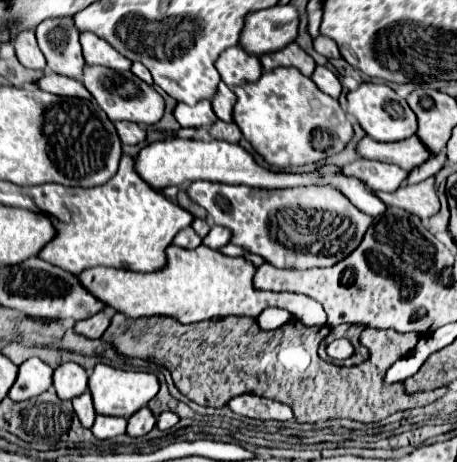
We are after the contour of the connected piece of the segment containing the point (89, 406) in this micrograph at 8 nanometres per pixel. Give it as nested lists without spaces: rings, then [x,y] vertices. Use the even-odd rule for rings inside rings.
[[[85,391],[83,395],[79,395],[77,399],[73,399],[73,407],[75,407],[75,413],[79,417],[79,421],[83,423],[85,429],[91,429],[93,423],[95,423],[95,409],[93,409],[93,399],[91,399],[91,393]]]

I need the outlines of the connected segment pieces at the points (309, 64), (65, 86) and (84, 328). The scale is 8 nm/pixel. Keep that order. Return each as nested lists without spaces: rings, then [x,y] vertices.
[[[289,43],[275,53],[261,55],[261,65],[265,71],[271,71],[275,67],[297,67],[307,77],[311,77],[315,71],[315,61],[297,43]]]
[[[57,73],[43,75],[37,81],[37,87],[43,91],[49,91],[53,95],[61,95],[61,97],[87,97],[87,99],[91,99],[91,95],[85,91],[85,87],[81,87],[81,81],[71,79],[71,77],[63,77]]]
[[[107,309],[99,311],[91,319],[77,321],[75,331],[81,333],[83,337],[87,337],[87,339],[99,339],[105,331],[105,325],[109,325],[109,319],[111,319],[111,311],[107,311]]]

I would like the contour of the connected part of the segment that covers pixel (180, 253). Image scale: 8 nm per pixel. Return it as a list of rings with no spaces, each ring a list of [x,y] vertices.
[[[199,245],[197,249],[181,249],[181,247],[167,247],[165,249],[167,263],[159,271],[151,273],[137,273],[125,269],[111,269],[111,267],[91,267],[77,275],[81,285],[101,299],[107,307],[123,313],[125,317],[173,317],[179,323],[199,323],[213,317],[229,317],[229,315],[247,315],[257,317],[267,307],[279,307],[293,313],[305,325],[323,327],[327,323],[325,311],[321,305],[307,295],[297,293],[269,293],[257,291],[253,287],[253,271],[255,267],[245,261],[243,257],[225,257],[215,249]]]

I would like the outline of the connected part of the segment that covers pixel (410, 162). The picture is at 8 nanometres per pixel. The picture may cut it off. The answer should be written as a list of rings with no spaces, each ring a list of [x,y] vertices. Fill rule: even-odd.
[[[413,135],[411,139],[403,139],[395,143],[379,143],[379,141],[373,141],[371,137],[365,137],[359,143],[359,155],[365,159],[393,163],[405,171],[411,171],[421,163],[425,163],[433,153],[421,143],[417,135]]]

